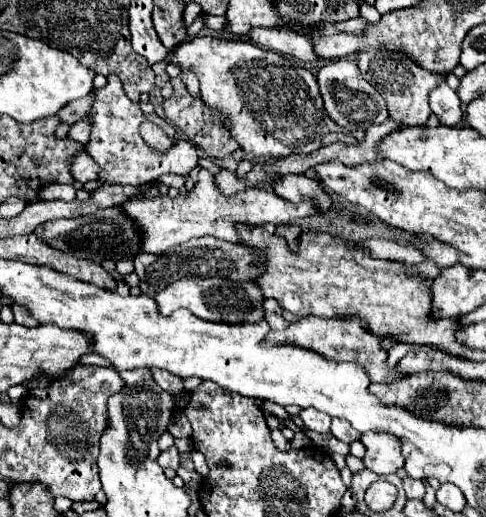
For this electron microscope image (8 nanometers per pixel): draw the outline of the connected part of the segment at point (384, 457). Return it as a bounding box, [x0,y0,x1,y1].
[361,433,405,475]

